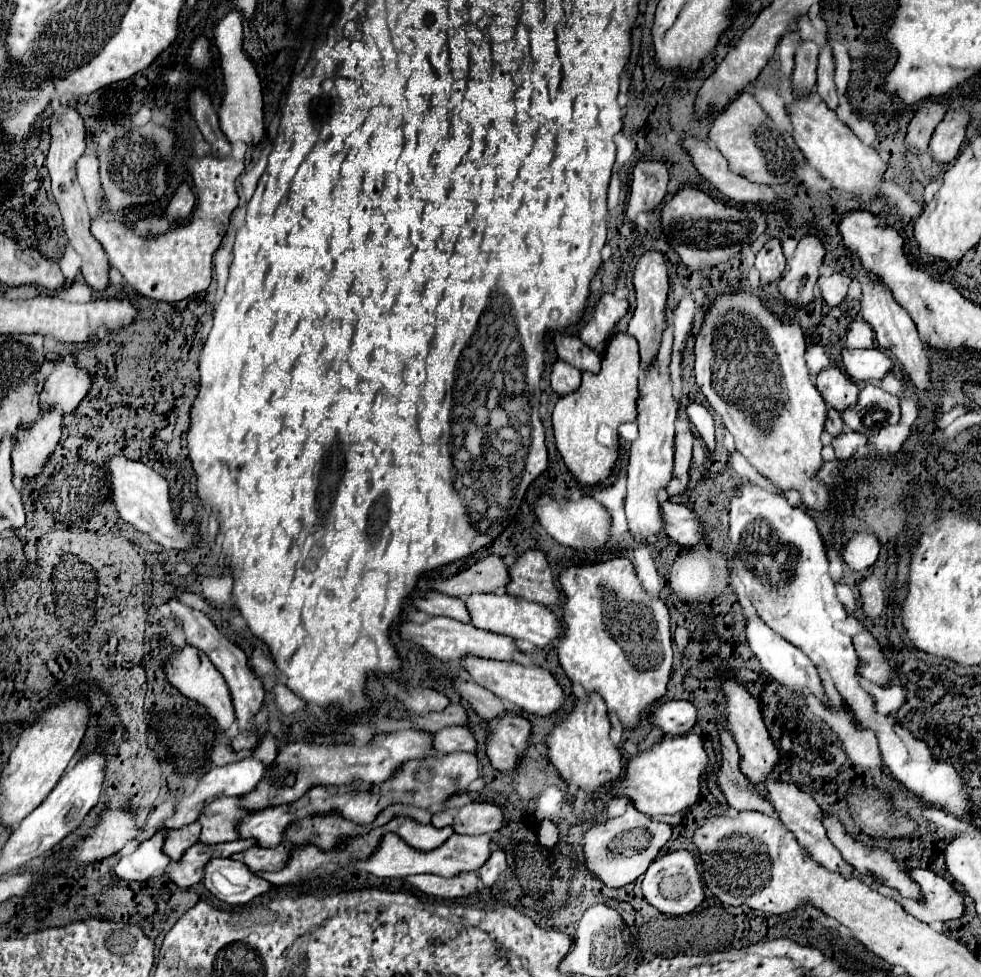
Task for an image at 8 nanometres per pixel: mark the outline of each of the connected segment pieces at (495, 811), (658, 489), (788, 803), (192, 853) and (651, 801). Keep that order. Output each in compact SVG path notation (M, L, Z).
M467 803L457 809L443 809L433 815L431 825L451 827L459 835L495 833L503 827L503 809L493 803Z
M657 359L643 369L639 399L637 399L637 425L639 437L631 445L629 457L629 477L627 477L627 499L625 513L629 521L629 531L637 541L655 541L661 537L663 519L659 509L659 497L665 493L665 485L673 469L673 437L675 437L675 419L677 419L677 399L673 395L671 371L659 373Z
M767 781L765 785L765 791L761 791L763 799L767 799L775 813L779 815L779 819L795 833L797 841L811 853L811 857L815 857L815 861L821 861L823 867L831 869L831 871L841 871L845 877L851 877L855 871L851 871L851 865L847 865L841 857L839 857L839 851L835 849L835 845L831 845L829 837L827 837L827 831L823 829L823 823L821 823L821 807L813 801L811 795L807 795L805 791L801 791L795 783L783 783L783 781Z
M237 839L237 841L229 841L229 843L219 843L219 845L199 845L199 843L191 845L183 853L183 857L177 861L177 865L167 867L165 875L177 887L191 887L191 885L201 881L203 865L211 857L231 857L233 853L239 853L239 851L249 849L253 845L255 845L255 841L245 841L245 839Z
M695 733L667 737L647 751L629 757L625 777L617 779L607 791L611 797L625 797L633 807L647 815L673 815L691 807L699 797L699 777L705 773L707 753L703 739Z

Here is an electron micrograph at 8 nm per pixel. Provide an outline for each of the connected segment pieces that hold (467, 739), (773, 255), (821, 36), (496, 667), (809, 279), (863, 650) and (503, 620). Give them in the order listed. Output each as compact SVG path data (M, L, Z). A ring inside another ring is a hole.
M445 727L433 733L433 751L439 755L453 751L475 751L477 741L467 727Z
M773 237L761 247L761 251L757 253L757 259L755 259L755 267L761 275L761 281L769 283L769 281L779 279L779 275L785 269L785 255L781 251L781 241L779 239Z
M807 13L801 15L797 19L797 27L799 27L799 35L801 39L813 39L817 41L821 47L825 45L825 39L827 39L827 25L823 19L815 19L815 17L809 17Z
M471 655L463 657L461 665L477 685L489 689L491 693L495 693L503 701L515 705L519 711L545 717L545 715L553 715L555 711L559 711L561 705L565 703L563 689L559 687L555 677L543 667L521 665L521 663L513 663L513 661L495 661L495 659L471 657Z
M807 235L799 241L793 257L789 259L789 271L779 281L783 301L795 307L805 307L813 301L813 285L819 277L819 267L825 257L823 241L815 235Z
M869 631L855 635L853 647L859 657L859 667L857 667L859 677L875 685L885 685L893 677L893 667L887 663L885 651L881 651L877 639Z
M481 593L465 597L465 605L471 617L471 625L477 629L507 635L511 639L525 639L537 647L549 645L559 635L557 617L545 605L527 601L523 597L513 597L507 593Z

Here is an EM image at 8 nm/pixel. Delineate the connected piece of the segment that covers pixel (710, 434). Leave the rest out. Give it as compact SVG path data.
M689 403L685 407L685 415L691 421L691 425L697 429L697 433L701 435L705 449L707 449L707 457L713 457L715 451L715 425L713 425L713 417L709 415L709 411L701 405L701 403Z

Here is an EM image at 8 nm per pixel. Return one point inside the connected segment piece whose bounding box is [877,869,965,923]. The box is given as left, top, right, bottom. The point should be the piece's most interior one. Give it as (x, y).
(942, 902)

